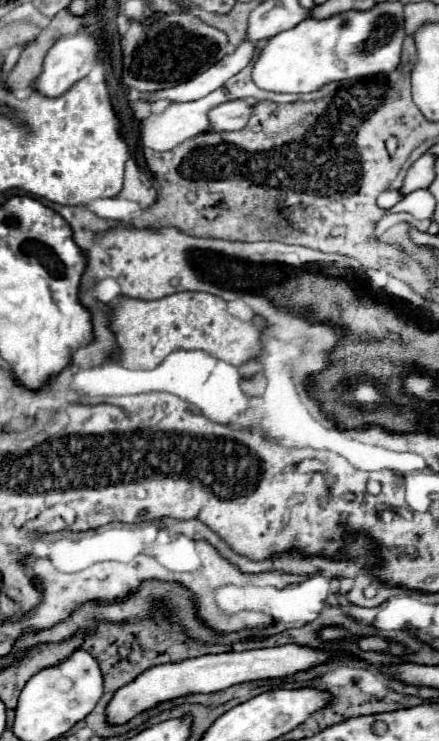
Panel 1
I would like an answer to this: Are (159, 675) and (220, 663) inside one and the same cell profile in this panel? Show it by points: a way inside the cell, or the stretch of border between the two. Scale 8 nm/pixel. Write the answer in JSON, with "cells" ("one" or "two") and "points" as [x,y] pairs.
{"cells":"one","points":[[207,662]]}

